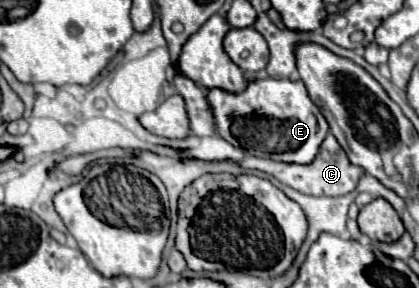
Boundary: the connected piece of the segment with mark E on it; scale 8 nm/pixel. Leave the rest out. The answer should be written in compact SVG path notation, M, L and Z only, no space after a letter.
M274 77L248 79L246 89L242 93L208 89L206 97L214 113L216 131L222 139L226 139L230 145L242 145L242 149L246 151L256 151L256 155L270 155L276 161L310 163L328 133L328 123L322 117L320 109L310 101L302 81Z

